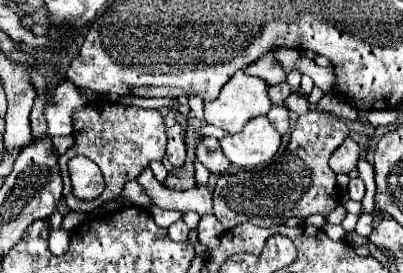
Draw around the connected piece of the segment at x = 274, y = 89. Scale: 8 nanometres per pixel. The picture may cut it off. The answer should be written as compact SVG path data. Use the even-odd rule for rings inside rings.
M281 83L281 85L271 85L269 87L269 95L271 95L271 101L275 105L285 105L285 99L291 95L291 89L287 83Z

